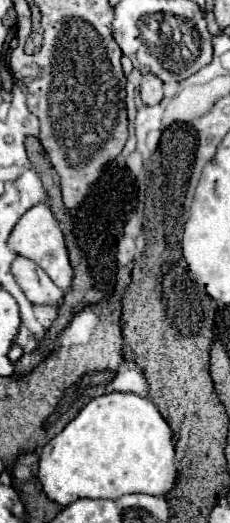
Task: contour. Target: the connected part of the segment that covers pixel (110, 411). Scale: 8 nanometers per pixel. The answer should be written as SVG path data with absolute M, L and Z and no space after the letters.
M104 393L92 397L40 455L38 479L48 499L66 507L76 499L118 499L128 493L166 495L176 477L170 427L146 397Z

